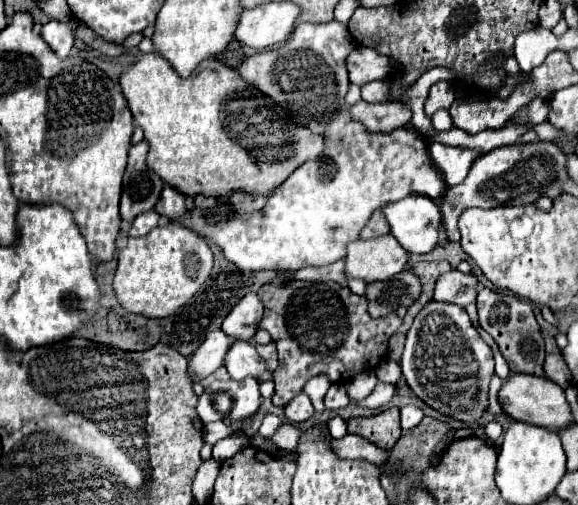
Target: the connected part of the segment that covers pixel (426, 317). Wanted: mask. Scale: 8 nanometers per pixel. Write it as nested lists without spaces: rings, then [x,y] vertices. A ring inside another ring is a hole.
[[[431,301],[417,313],[407,333],[401,369],[409,387],[423,403],[465,423],[481,419],[487,407],[493,367],[493,351],[479,337],[463,307]]]

